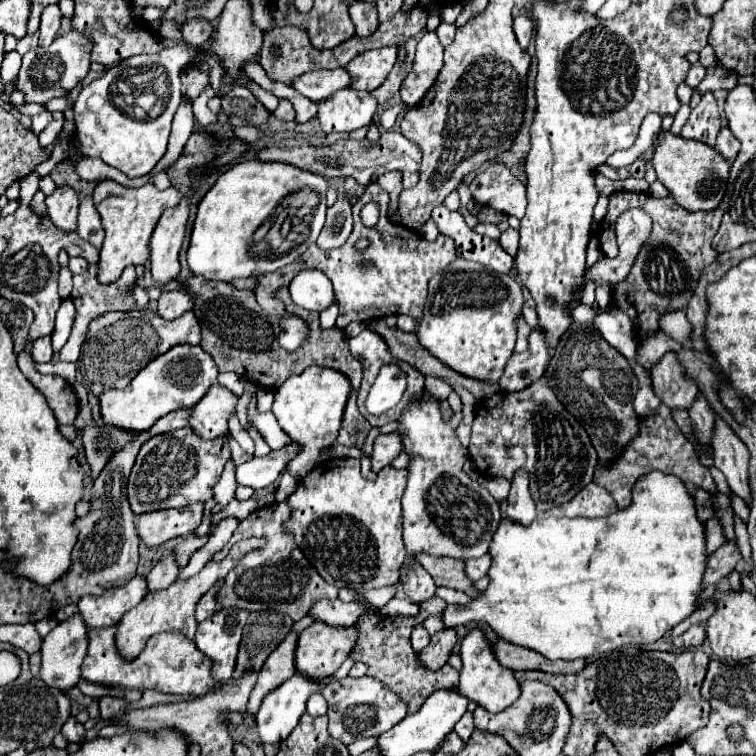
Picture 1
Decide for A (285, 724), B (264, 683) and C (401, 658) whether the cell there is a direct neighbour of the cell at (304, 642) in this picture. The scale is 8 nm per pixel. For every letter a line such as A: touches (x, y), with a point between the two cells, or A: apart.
A: touches (308, 677)
B: touches (294, 653)
C: touches (357, 639)

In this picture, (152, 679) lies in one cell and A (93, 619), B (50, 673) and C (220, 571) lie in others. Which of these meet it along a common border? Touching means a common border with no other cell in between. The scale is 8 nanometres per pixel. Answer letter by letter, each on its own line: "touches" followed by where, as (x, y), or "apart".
A: touches (104, 626)
B: touches (85, 654)
C: touches (146, 641)

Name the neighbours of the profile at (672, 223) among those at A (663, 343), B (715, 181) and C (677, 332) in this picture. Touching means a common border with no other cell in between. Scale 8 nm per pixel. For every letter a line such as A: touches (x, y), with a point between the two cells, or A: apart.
A: touches (649, 335)
B: touches (688, 209)
C: touches (666, 313)

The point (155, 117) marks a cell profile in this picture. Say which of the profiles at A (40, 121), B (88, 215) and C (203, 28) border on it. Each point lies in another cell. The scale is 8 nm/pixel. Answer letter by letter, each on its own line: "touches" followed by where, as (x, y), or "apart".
A: apart
B: apart
C: touches (188, 46)

